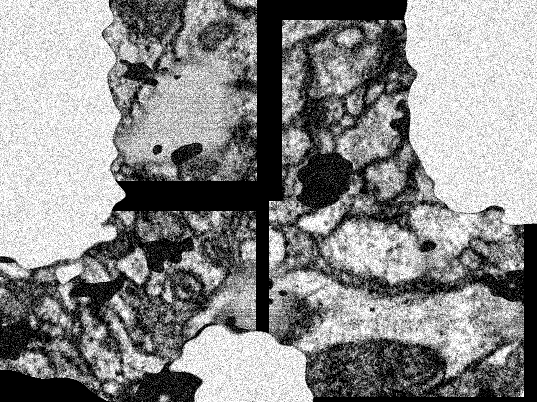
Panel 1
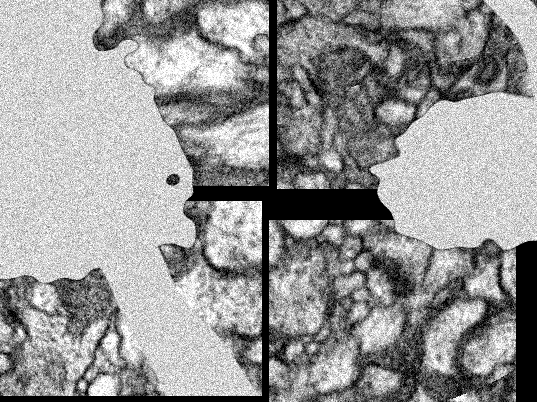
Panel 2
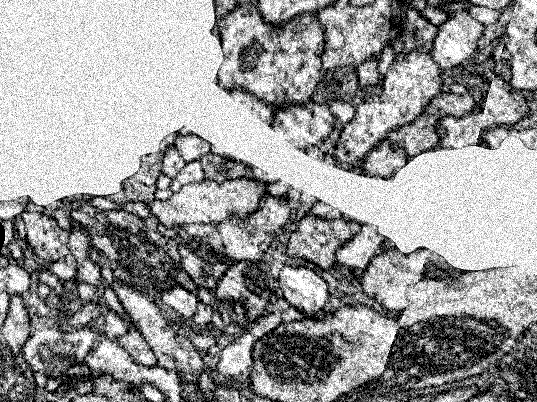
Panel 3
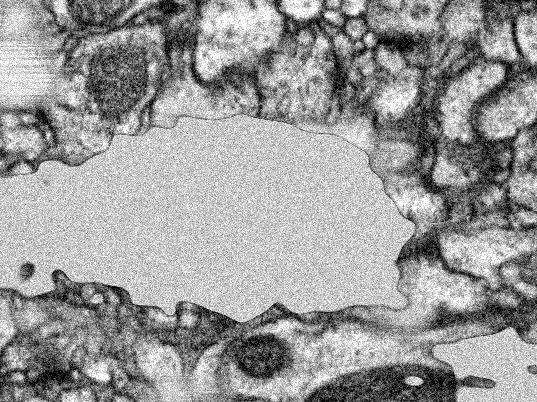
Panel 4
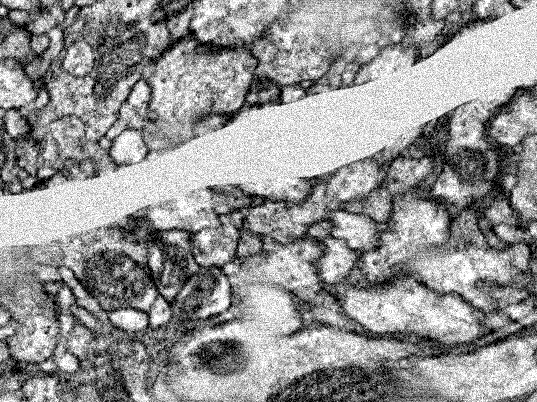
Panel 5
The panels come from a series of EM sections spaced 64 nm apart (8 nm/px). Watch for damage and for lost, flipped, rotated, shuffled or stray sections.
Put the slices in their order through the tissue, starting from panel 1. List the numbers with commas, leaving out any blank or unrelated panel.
1, 3, 4, 2, 5

